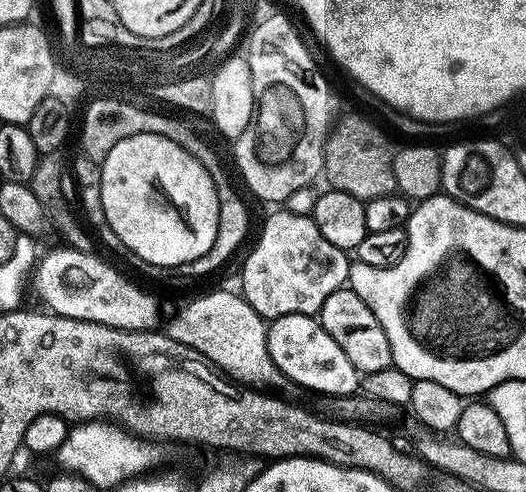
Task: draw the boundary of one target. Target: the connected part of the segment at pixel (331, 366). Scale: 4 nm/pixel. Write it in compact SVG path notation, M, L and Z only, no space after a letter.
M285 315L270 322L267 327L267 346L273 363L300 390L331 393L335 397L354 394L361 385L361 374L349 363L345 351L337 347L333 335L325 331L314 316Z

